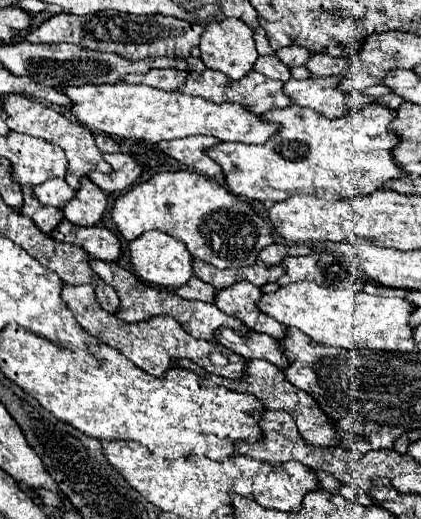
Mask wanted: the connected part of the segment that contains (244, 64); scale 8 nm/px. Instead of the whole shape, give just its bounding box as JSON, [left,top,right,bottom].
[198,18,258,80]

